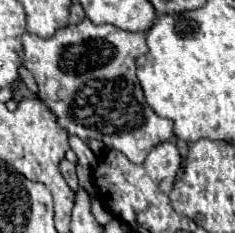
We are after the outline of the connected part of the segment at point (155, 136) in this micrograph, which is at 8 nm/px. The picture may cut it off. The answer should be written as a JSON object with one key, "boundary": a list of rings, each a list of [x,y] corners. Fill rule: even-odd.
{"boundary":[[[89,18],[59,28],[53,38],[23,34],[25,64],[39,86],[39,98],[71,136],[95,138],[123,152],[133,164],[143,164],[151,148],[171,140],[173,124],[157,116],[145,102],[135,76],[135,58],[147,52],[143,32],[125,32],[111,24],[95,26]]]}

